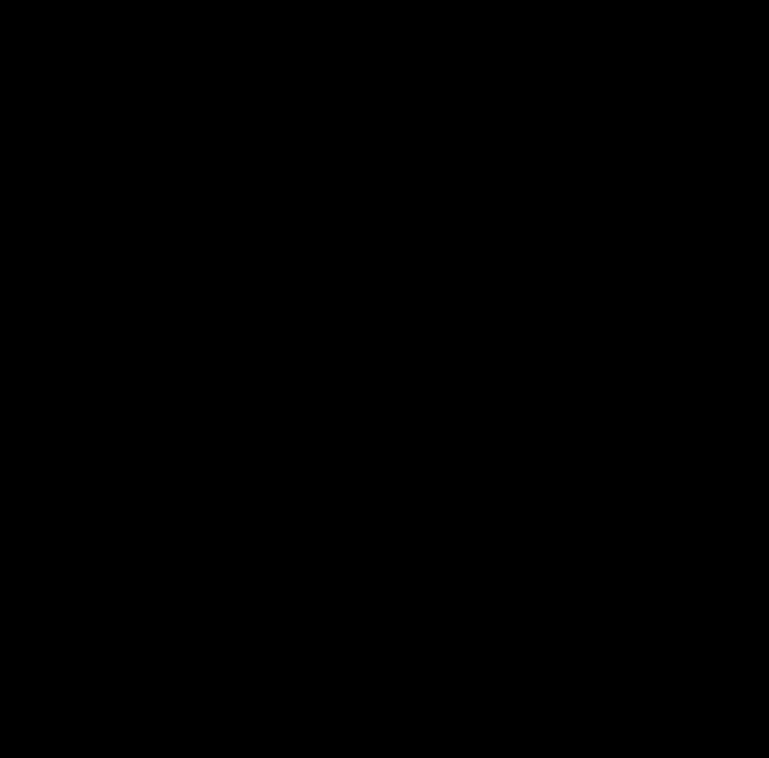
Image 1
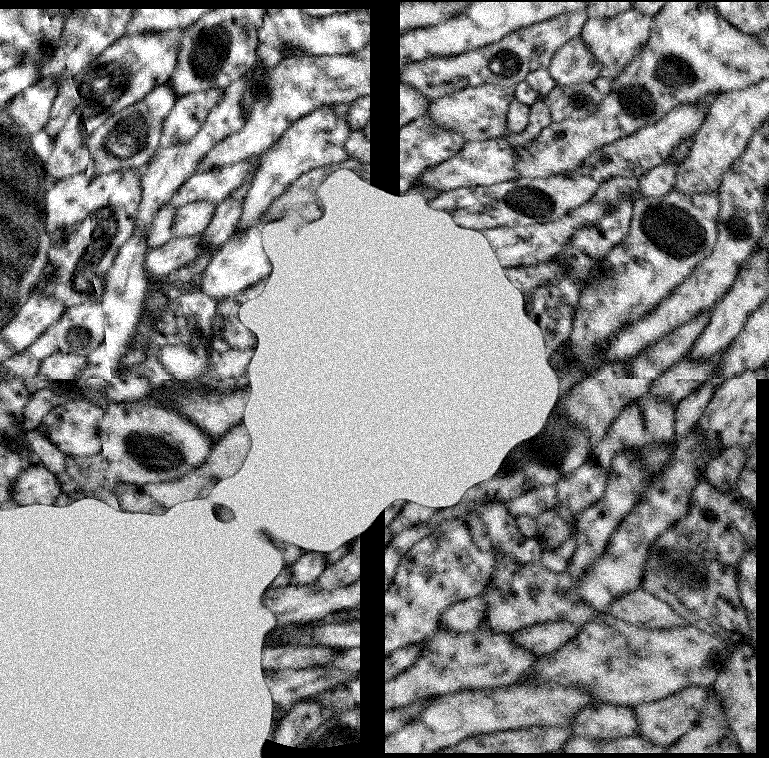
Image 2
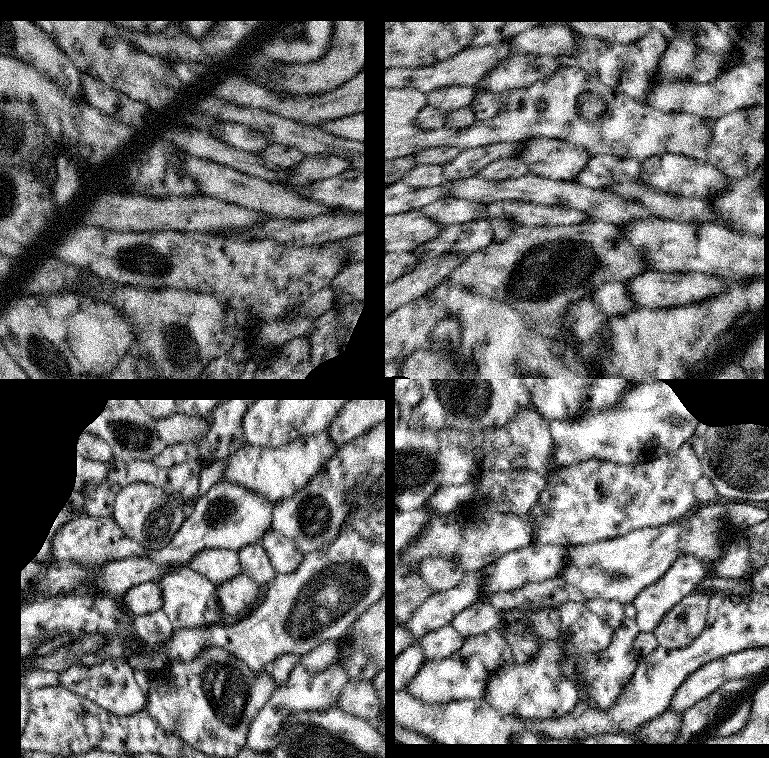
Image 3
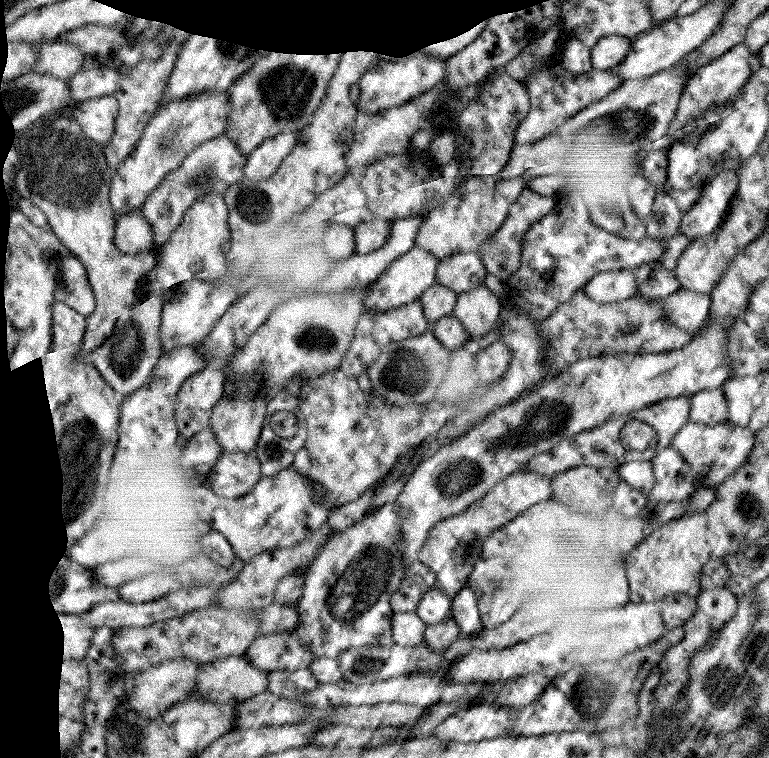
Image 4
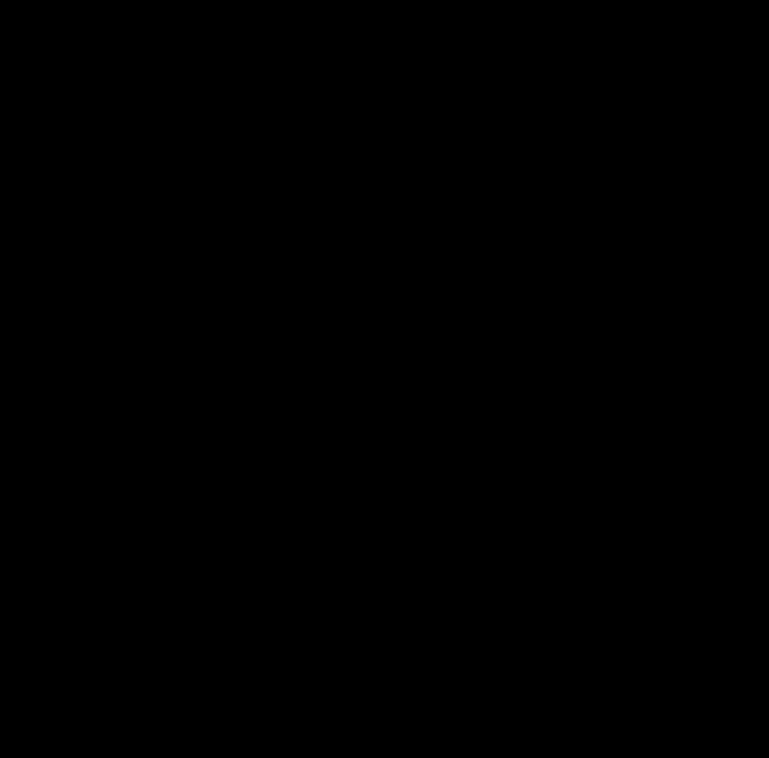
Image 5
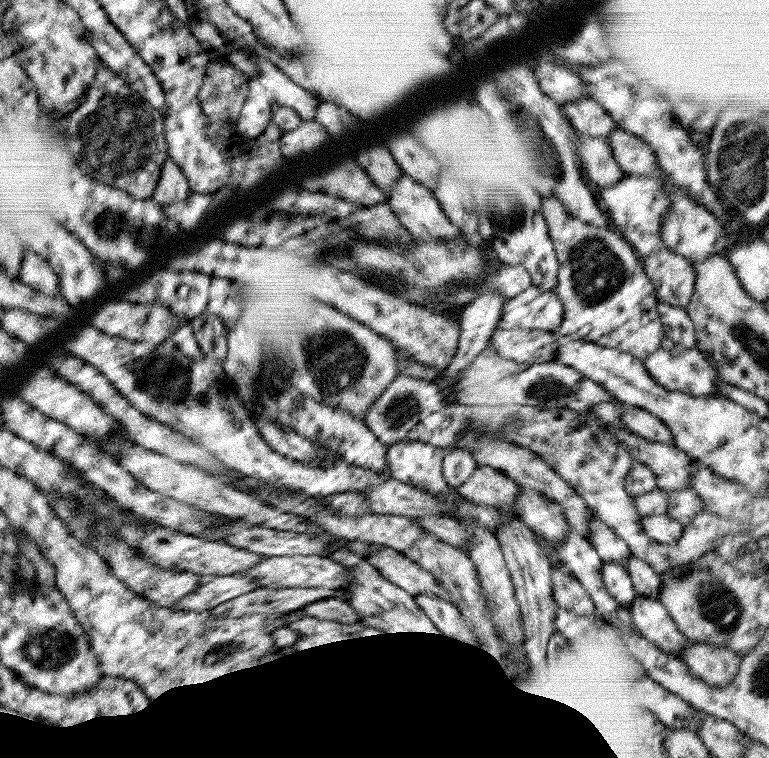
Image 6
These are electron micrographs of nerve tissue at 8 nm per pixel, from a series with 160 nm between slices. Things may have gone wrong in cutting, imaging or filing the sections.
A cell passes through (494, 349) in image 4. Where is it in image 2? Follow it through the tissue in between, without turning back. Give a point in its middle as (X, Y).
(397, 662)

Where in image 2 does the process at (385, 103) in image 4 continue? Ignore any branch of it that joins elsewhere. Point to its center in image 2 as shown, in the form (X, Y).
(293, 33)

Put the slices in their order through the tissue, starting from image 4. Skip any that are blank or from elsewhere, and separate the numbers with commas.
4, 2, 6, 3

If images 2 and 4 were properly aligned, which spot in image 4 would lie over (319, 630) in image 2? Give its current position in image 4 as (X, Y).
(470, 684)

